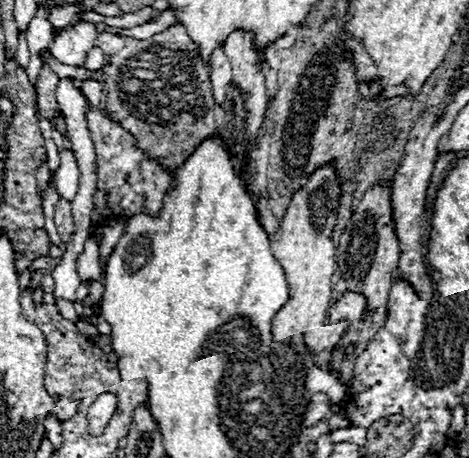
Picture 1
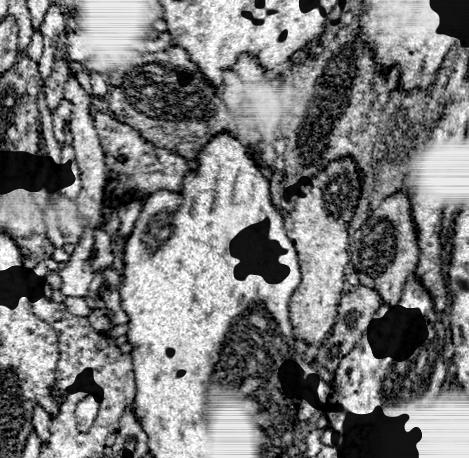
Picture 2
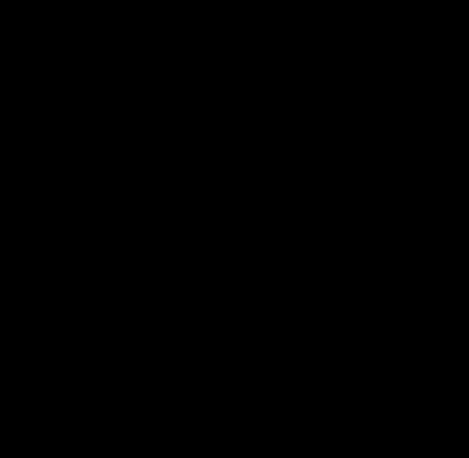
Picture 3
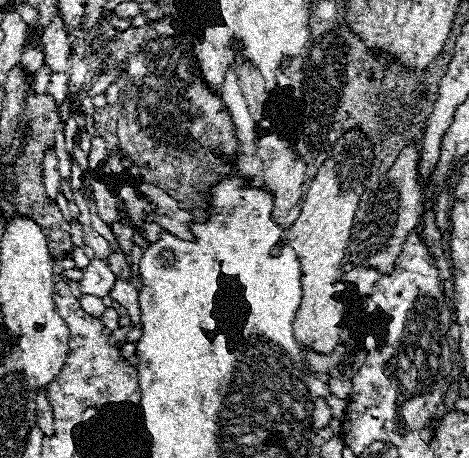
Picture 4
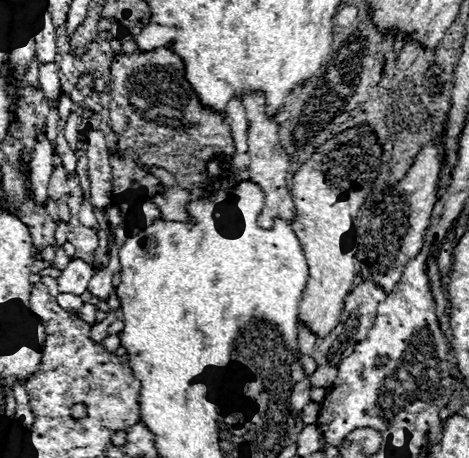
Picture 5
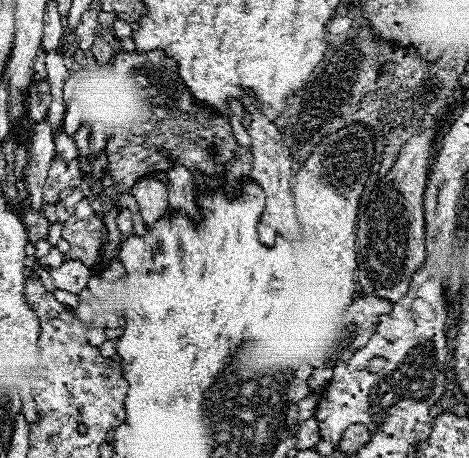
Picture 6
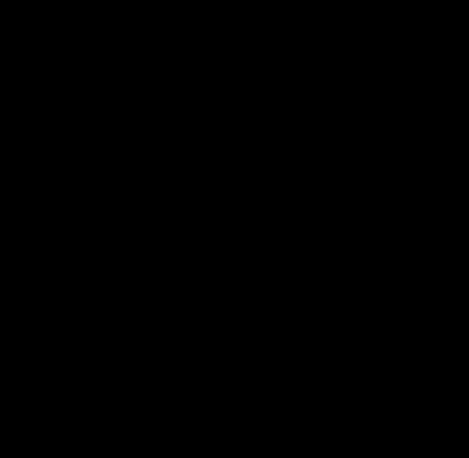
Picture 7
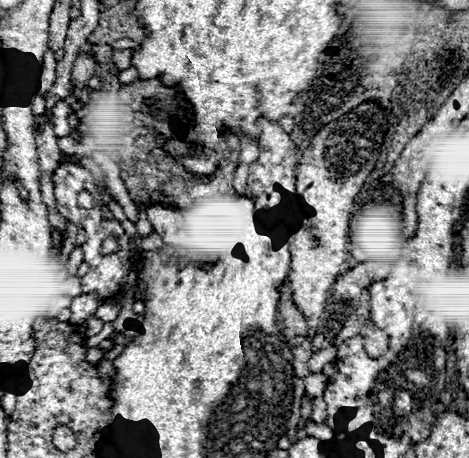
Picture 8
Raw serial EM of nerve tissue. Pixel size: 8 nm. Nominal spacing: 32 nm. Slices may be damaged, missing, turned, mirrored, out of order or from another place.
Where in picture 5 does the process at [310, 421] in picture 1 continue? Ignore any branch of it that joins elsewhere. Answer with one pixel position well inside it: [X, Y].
[300, 397]

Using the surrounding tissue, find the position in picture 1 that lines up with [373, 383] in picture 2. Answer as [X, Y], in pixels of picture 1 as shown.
[398, 371]

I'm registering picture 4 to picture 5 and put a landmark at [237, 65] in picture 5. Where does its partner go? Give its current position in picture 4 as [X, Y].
[231, 35]

